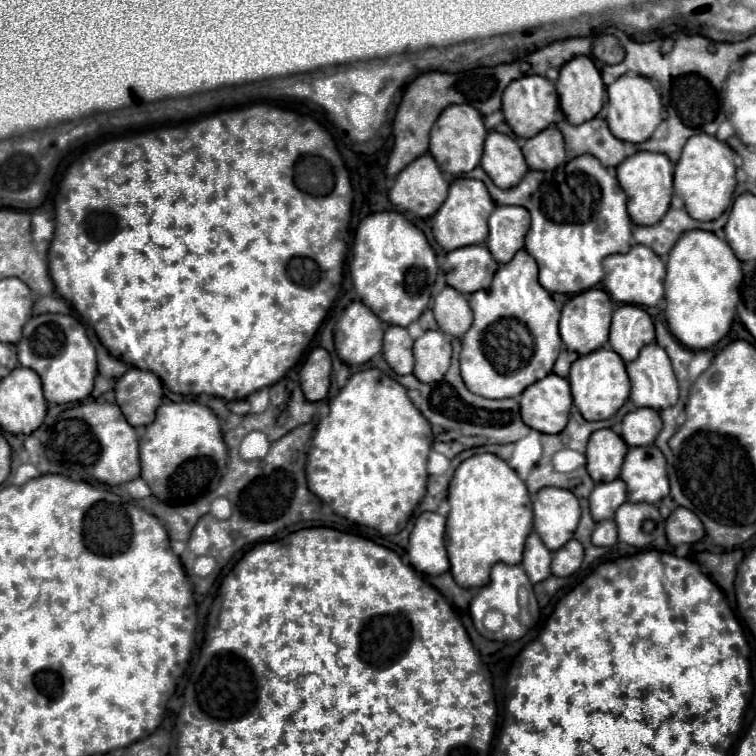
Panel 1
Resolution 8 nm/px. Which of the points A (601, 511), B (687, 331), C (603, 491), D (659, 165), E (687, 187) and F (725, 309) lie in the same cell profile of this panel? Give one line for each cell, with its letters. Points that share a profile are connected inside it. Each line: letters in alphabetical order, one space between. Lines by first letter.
A C
B F
D
E

